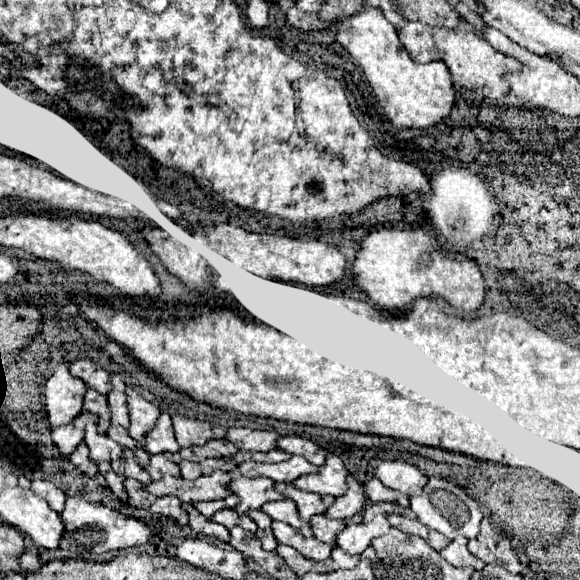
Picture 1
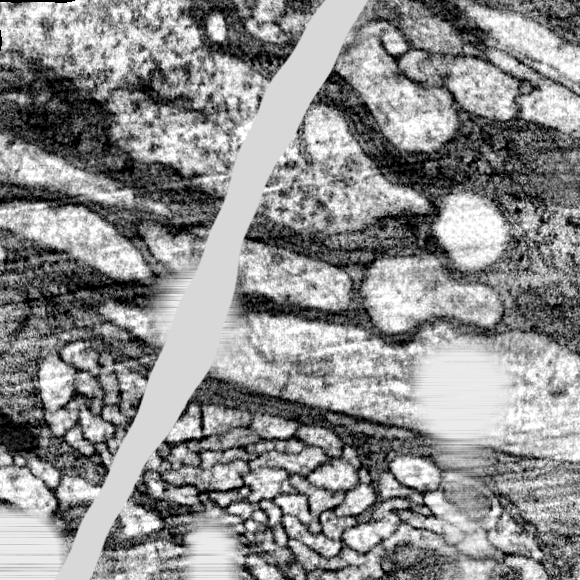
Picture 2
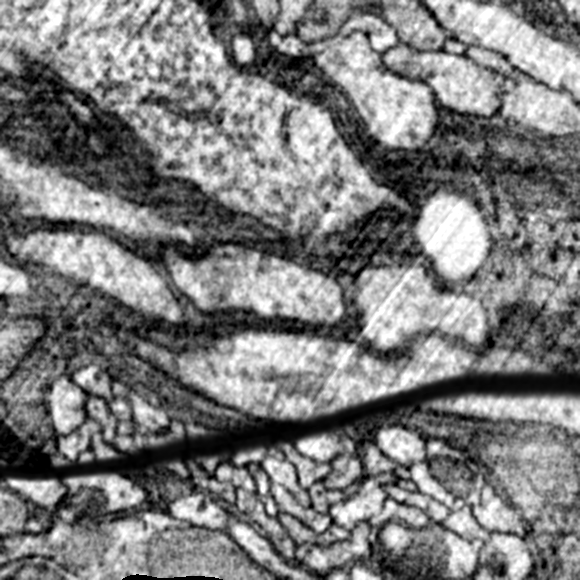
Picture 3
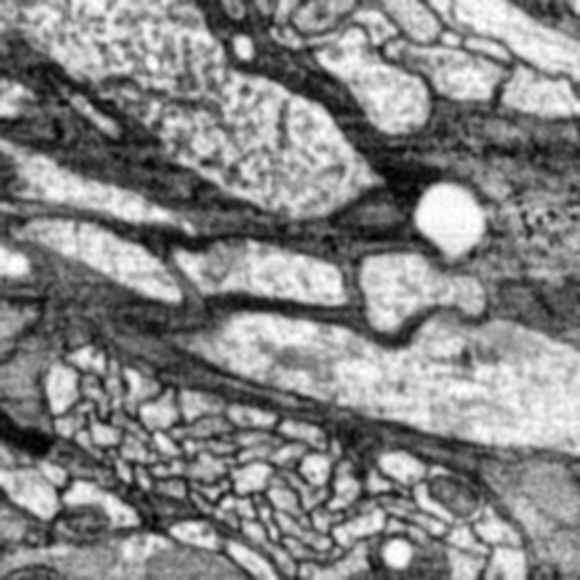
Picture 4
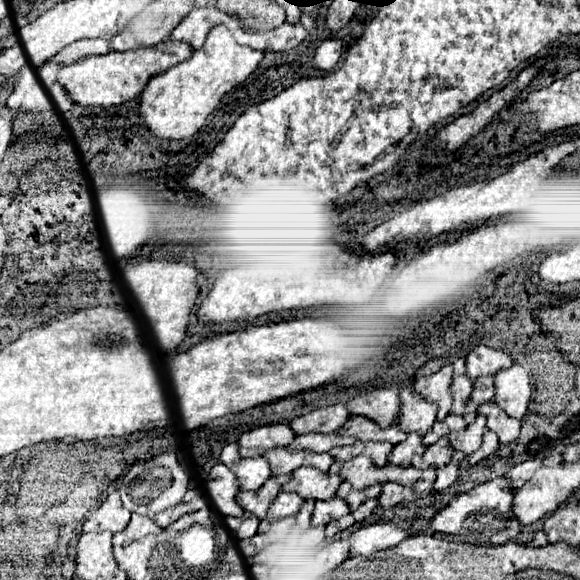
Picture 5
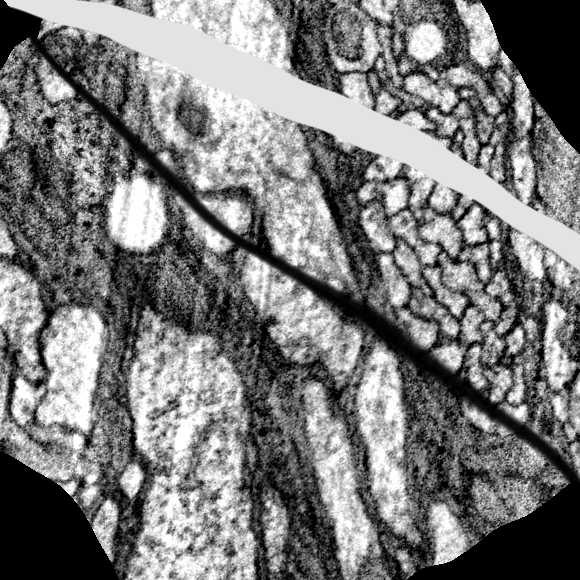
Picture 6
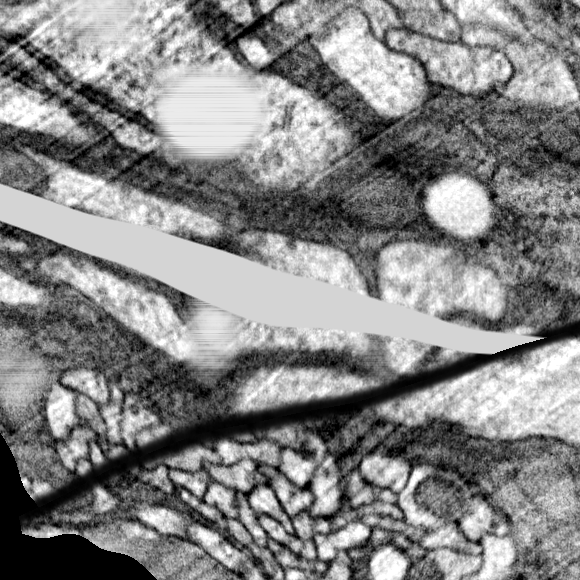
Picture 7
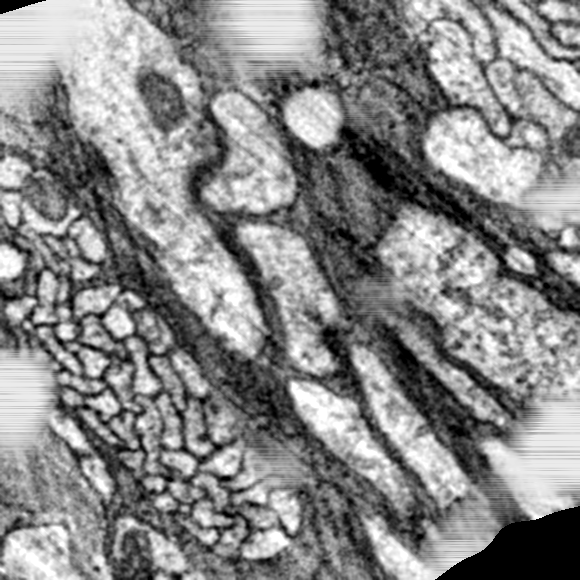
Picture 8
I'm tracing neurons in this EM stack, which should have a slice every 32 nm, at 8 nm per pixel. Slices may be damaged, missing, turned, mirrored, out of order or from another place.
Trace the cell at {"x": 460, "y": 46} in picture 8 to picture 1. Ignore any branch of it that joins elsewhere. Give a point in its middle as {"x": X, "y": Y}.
{"x": 473, "y": 63}

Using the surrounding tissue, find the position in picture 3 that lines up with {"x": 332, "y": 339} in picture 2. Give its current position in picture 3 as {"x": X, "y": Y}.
{"x": 320, "y": 353}

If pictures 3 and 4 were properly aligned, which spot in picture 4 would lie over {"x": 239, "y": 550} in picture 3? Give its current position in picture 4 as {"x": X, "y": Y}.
{"x": 242, "y": 573}

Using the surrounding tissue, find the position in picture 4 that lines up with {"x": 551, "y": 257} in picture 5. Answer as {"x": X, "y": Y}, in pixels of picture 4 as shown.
{"x": 24, "y": 255}

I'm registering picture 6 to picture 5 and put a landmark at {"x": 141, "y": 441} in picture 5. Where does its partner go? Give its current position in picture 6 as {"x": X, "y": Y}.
{"x": 307, "y": 50}

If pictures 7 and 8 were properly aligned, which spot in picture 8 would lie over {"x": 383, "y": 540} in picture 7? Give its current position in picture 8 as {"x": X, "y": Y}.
{"x": 32, "y": 259}

